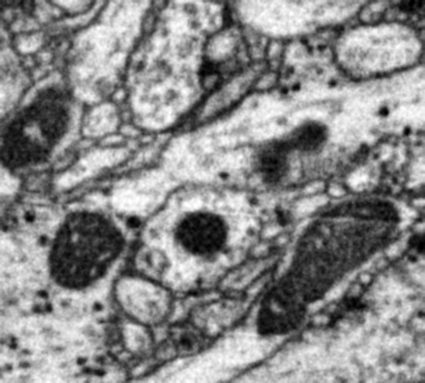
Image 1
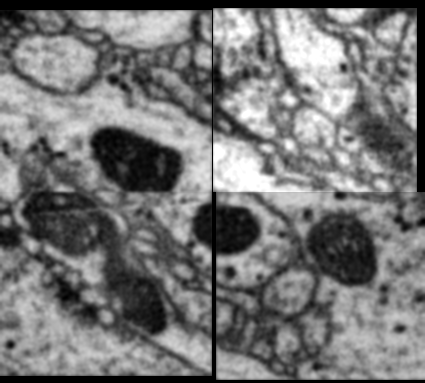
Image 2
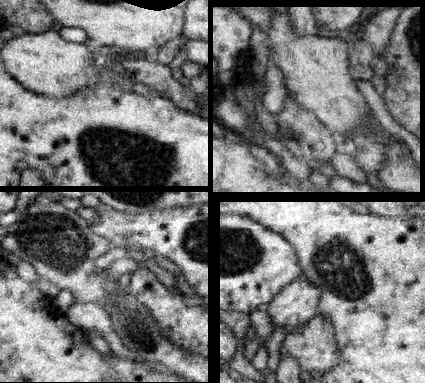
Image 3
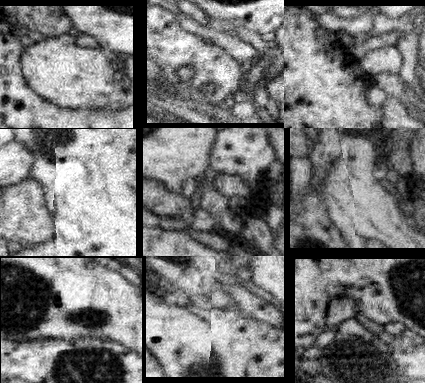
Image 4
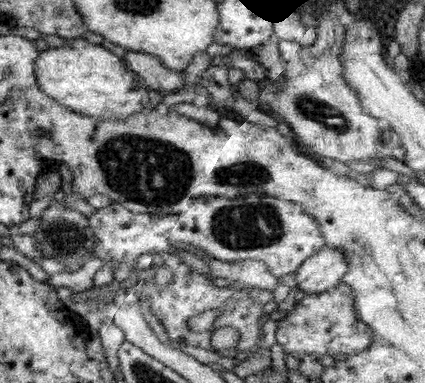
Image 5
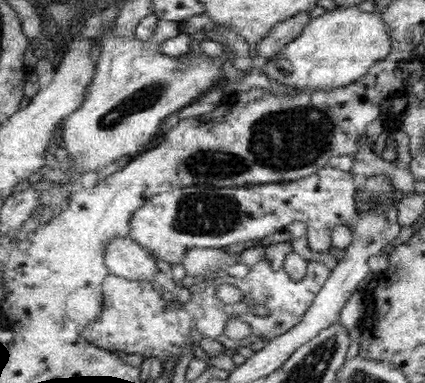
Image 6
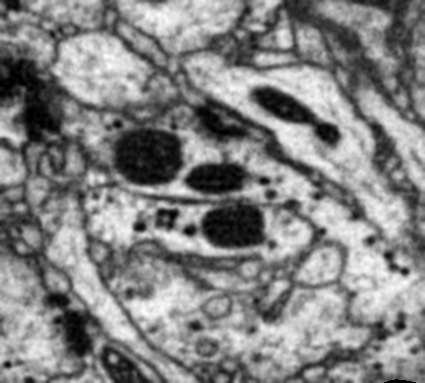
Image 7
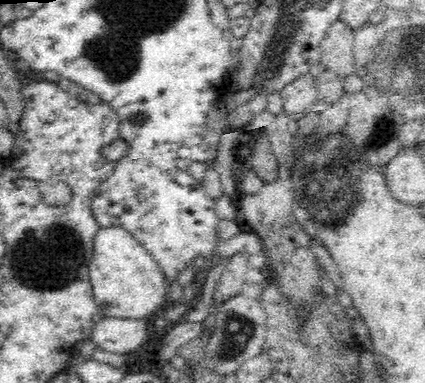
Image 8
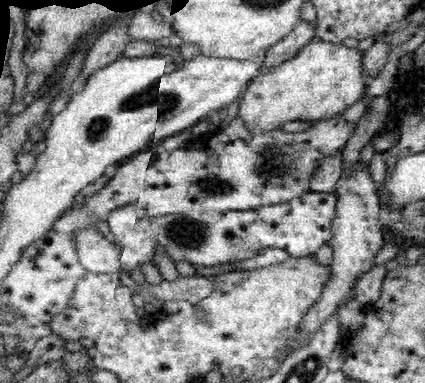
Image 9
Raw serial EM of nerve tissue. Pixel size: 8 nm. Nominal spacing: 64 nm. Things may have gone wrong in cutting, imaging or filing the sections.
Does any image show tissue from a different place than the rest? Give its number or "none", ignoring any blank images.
8

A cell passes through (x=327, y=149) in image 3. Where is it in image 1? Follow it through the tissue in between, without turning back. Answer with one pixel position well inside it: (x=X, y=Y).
(x=105, y=118)

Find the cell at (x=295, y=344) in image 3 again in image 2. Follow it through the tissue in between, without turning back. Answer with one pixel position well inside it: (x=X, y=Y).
(x=314, y=324)

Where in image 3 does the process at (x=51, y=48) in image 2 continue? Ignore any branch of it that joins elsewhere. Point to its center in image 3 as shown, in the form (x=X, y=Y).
(x=43, y=63)

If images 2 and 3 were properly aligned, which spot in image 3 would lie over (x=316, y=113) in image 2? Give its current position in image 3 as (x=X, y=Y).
(x=308, y=117)

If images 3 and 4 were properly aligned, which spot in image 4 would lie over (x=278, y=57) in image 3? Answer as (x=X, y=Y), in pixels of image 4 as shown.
(x=304, y=174)

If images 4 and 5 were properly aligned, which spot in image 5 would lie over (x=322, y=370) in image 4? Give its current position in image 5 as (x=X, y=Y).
(x=31, y=247)

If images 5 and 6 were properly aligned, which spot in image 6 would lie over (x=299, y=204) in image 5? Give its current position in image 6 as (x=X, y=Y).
(x=156, y=198)

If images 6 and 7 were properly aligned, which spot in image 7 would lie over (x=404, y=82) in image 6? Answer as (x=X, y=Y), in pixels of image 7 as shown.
(x=30, y=103)

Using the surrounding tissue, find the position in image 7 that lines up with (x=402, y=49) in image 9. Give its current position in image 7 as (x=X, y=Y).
(x=20, y=40)

